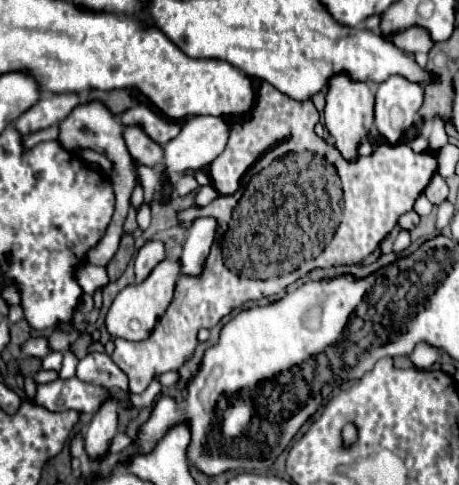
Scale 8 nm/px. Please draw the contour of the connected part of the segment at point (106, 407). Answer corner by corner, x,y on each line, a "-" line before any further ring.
109,397
107,401
101,403
99,411
93,415
89,429
85,433
85,453
91,461
107,453
111,439
117,433
117,415
119,415
117,411
119,403
113,397

